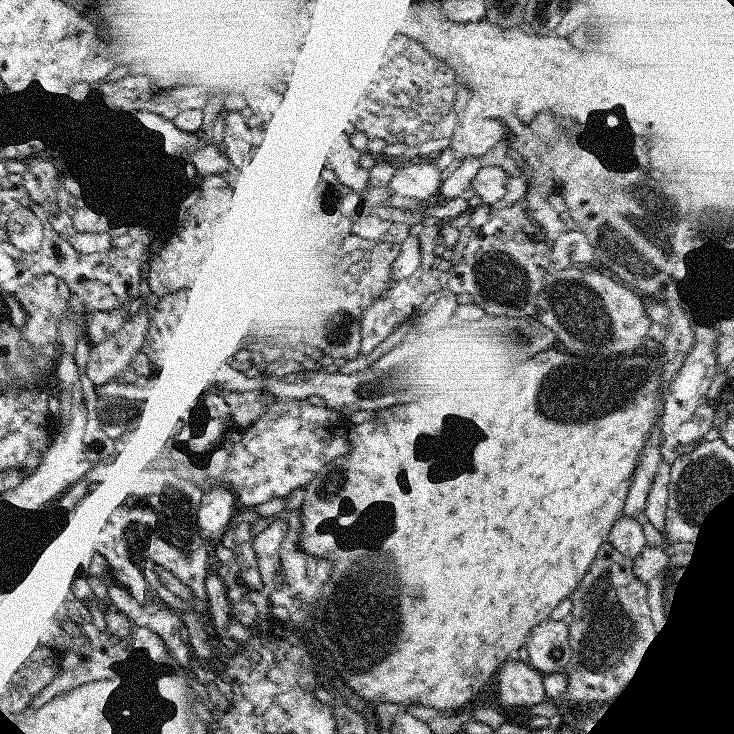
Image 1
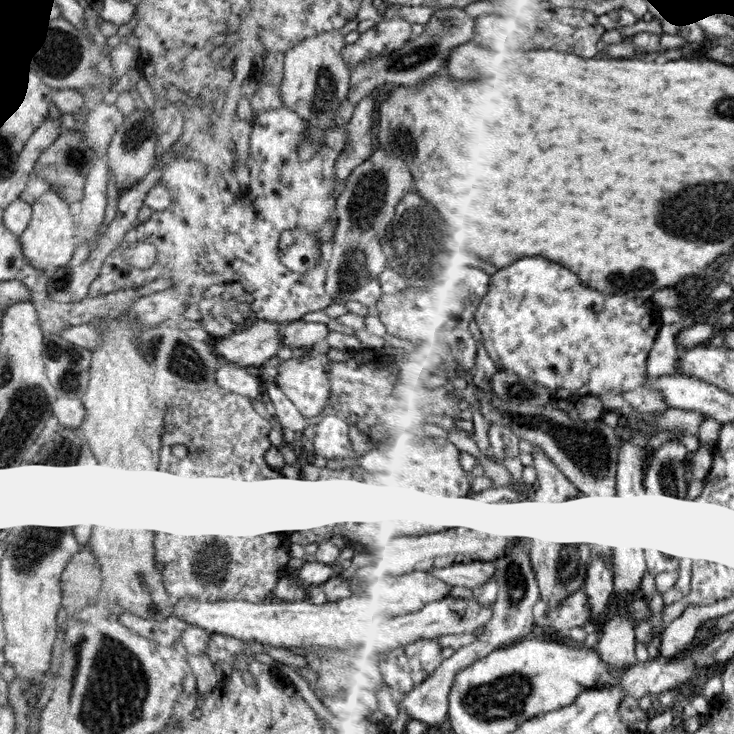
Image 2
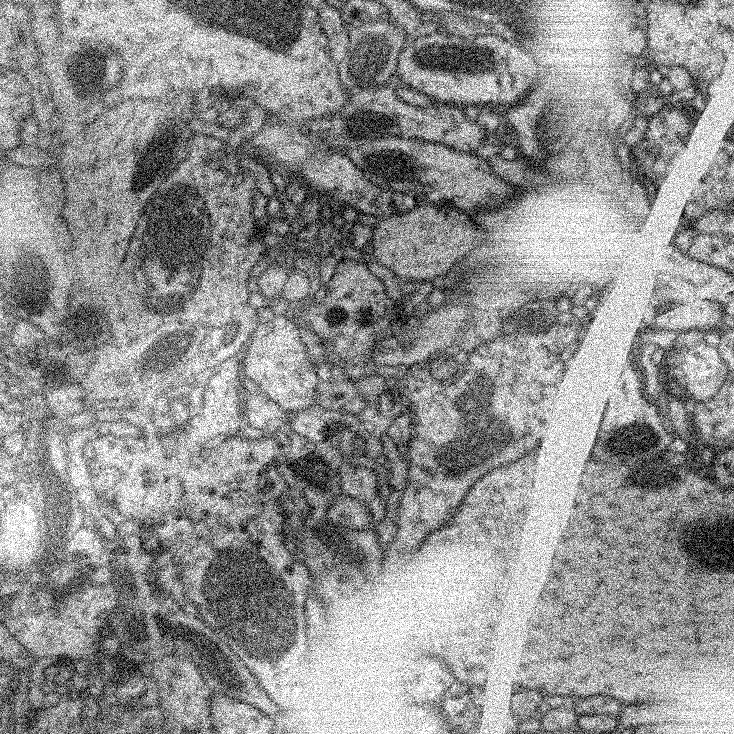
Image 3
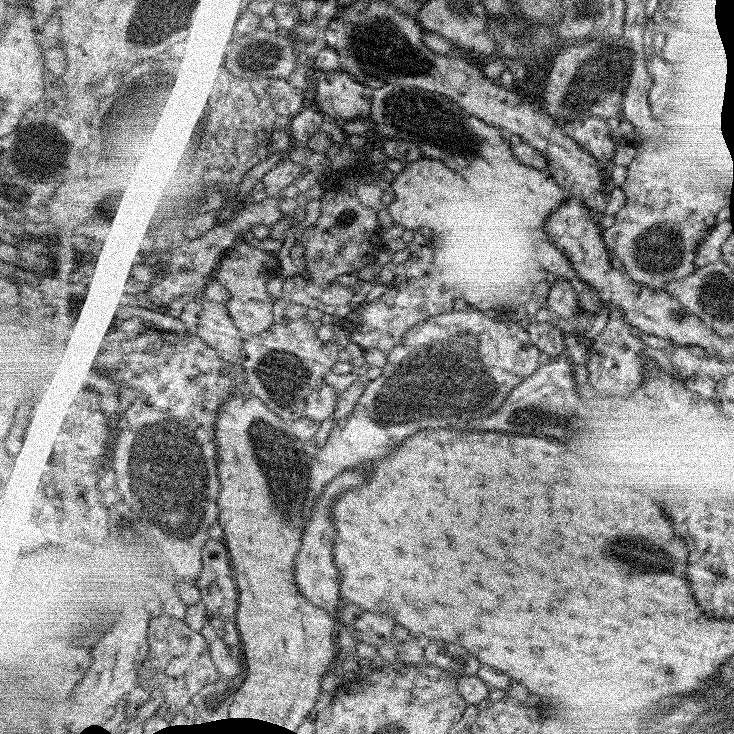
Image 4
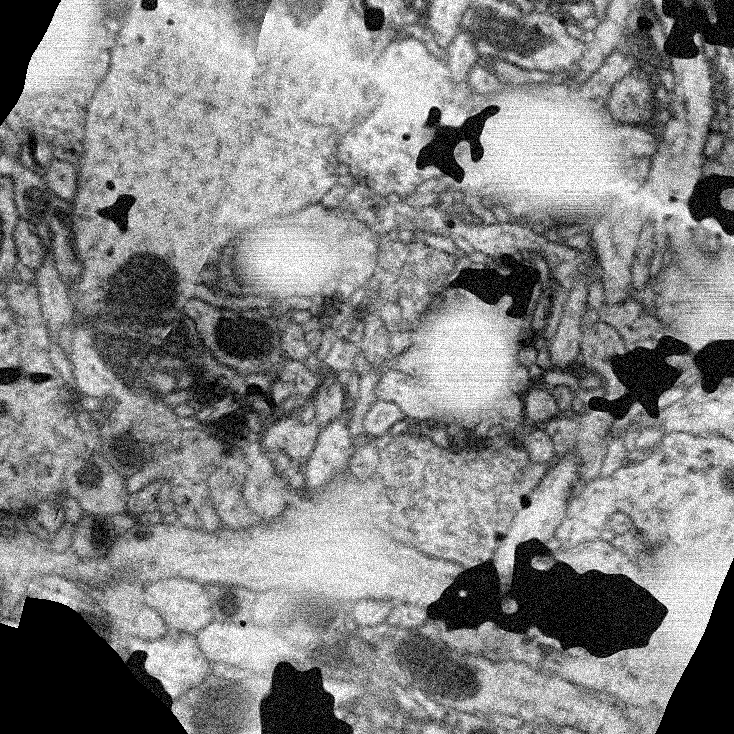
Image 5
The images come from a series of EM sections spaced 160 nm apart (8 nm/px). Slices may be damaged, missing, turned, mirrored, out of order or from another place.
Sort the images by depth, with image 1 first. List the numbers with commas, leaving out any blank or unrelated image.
1, 5, 2, 3, 4

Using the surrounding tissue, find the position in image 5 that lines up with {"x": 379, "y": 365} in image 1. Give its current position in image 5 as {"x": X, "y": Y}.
{"x": 355, "y": 231}

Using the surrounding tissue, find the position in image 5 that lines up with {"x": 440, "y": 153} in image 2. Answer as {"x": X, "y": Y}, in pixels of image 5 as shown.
{"x": 162, "y": 239}

